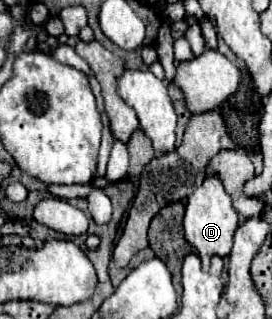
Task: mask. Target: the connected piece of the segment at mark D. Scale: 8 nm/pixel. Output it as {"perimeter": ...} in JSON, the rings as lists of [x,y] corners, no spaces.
{"perimeter":[[[207,177],[201,187],[197,187],[189,197],[185,205],[185,217],[183,217],[183,233],[193,251],[201,257],[205,269],[209,269],[211,255],[227,257],[233,245],[235,229],[239,227],[239,215],[231,205],[231,197],[225,193],[219,177]]]}

